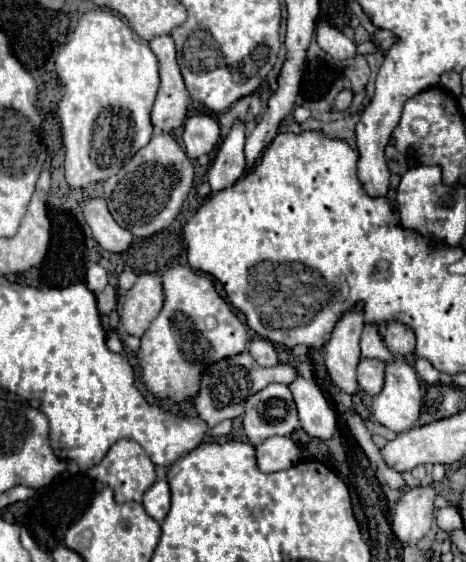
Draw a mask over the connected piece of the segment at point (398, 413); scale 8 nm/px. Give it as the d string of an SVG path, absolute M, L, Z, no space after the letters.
M391 362L385 370L385 386L373 398L373 418L393 432L409 430L421 412L421 388L415 370L405 362Z

